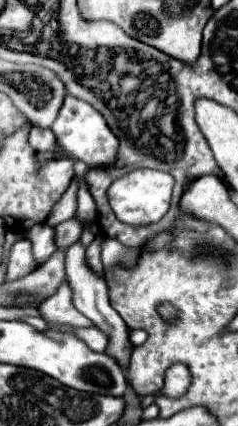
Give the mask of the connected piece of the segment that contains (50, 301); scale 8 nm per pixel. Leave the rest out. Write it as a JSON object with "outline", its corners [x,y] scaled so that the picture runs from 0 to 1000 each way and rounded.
{"outline":[[[265,662],[256,676],[223,690],[223,700],[197,700],[164,732],[181,737],[189,756],[206,765],[239,765],[239,761],[290,761],[290,765],[391,765],[391,756],[349,742],[340,732],[324,732],[324,723],[307,723],[298,709],[298,685],[290,685],[290,667]]]}

